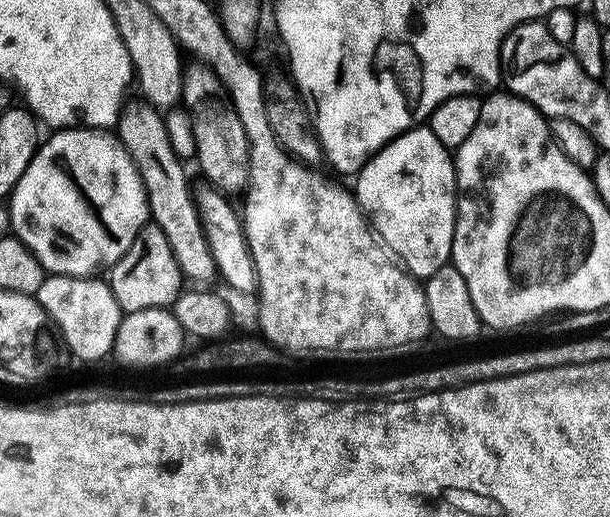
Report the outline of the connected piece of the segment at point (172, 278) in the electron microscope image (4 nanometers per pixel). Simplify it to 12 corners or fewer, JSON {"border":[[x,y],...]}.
{"border":[[146,222],[107,281],[122,311],[183,292],[178,251]]}

